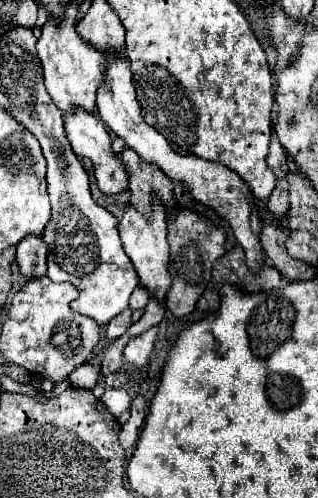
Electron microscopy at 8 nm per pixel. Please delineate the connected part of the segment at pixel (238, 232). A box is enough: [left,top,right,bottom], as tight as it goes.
[97,52,263,272]

